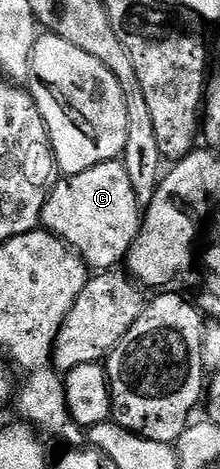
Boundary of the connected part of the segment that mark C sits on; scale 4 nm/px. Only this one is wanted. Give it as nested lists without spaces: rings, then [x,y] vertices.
[[[120,158],[90,166],[90,170],[82,170],[82,174],[57,179],[46,206],[40,212],[40,224],[64,241],[73,252],[77,252],[92,270],[112,270],[125,263],[128,252],[140,233],[141,219],[140,205],[133,192],[130,176],[126,174],[126,166]]]

